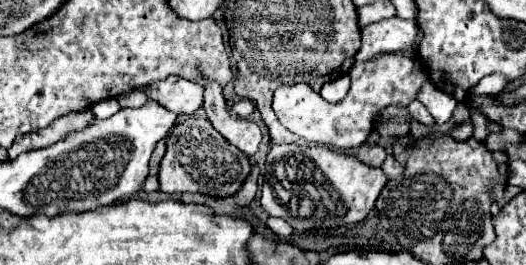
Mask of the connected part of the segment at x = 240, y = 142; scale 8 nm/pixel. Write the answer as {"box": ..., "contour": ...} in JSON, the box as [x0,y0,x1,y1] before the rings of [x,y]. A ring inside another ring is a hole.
{"box":[203,83,261,155],"contour":[[[211,83],[205,87],[205,103],[203,103],[209,121],[213,127],[237,149],[241,149],[245,155],[253,155],[259,149],[261,143],[261,129],[257,123],[231,115],[225,107],[225,97],[217,83]]]}

